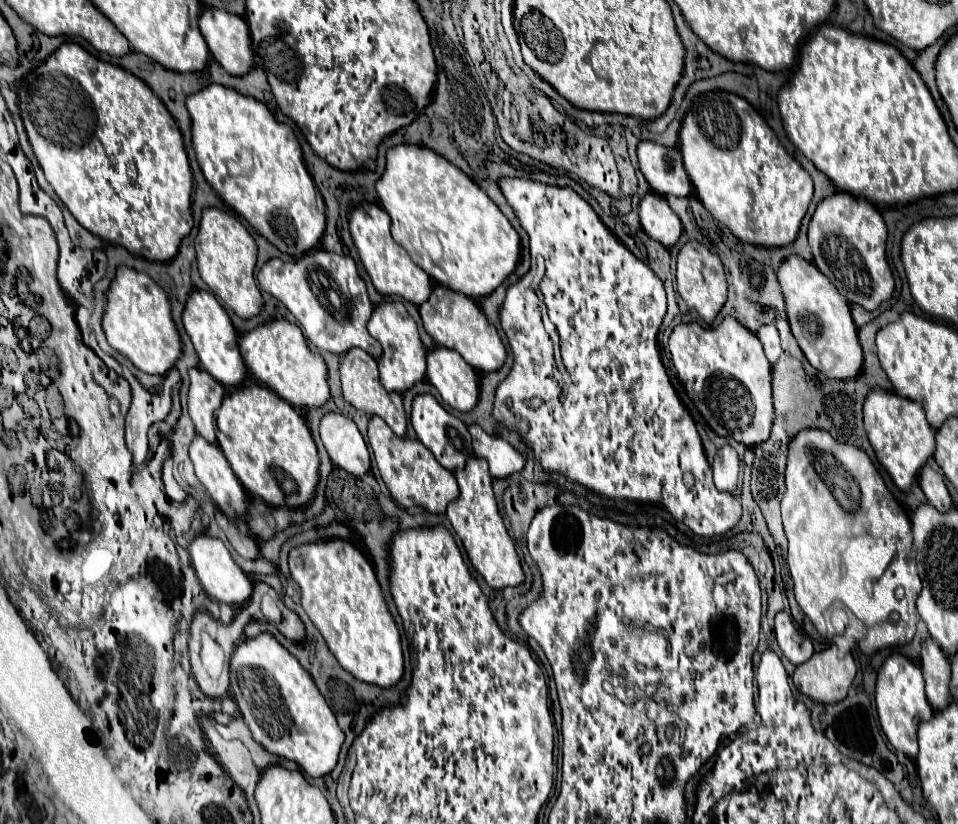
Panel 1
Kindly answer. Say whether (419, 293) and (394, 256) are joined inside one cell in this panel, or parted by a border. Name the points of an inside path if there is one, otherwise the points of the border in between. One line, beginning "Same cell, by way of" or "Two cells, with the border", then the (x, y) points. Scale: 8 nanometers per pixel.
Same cell, by way of (420, 289), (392, 268)

